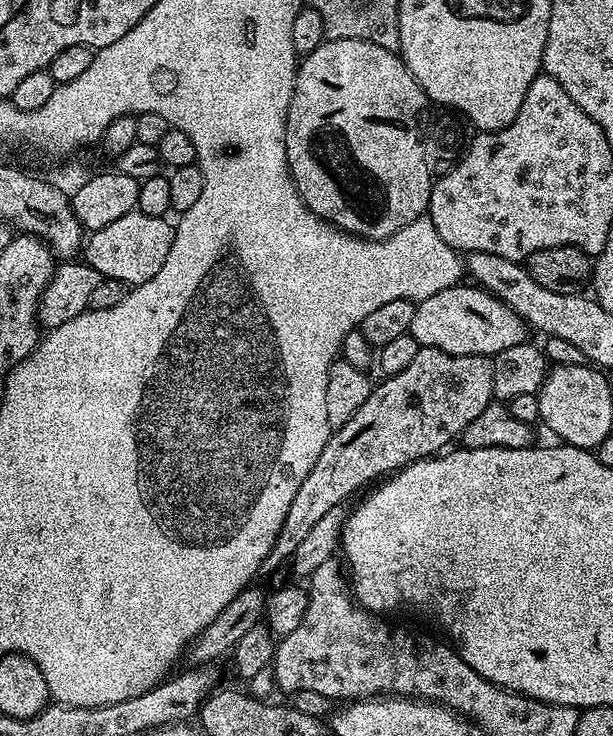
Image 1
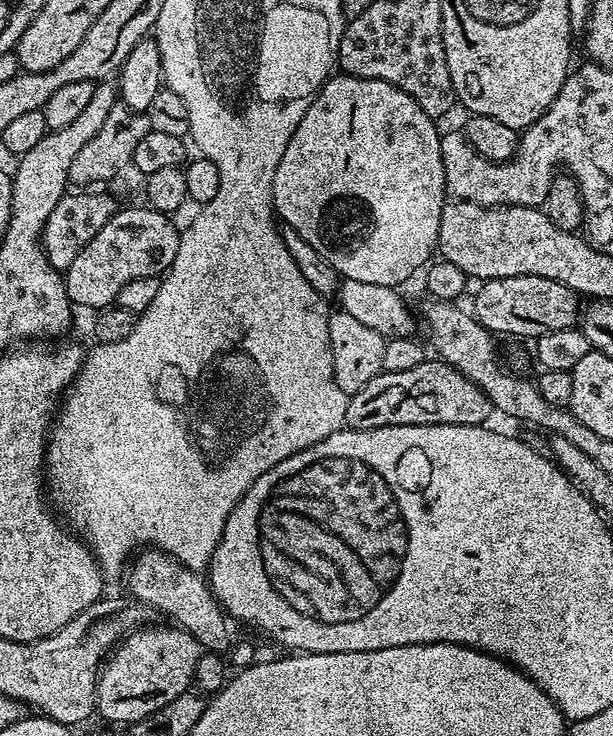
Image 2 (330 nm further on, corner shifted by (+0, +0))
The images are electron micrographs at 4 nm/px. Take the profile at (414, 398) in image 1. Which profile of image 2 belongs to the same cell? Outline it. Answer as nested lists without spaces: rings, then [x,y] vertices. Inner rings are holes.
[[[426,358],[422,366],[401,370],[398,374],[383,371],[362,390],[349,396],[345,425],[358,430],[381,428],[391,424],[478,424],[483,425],[494,409],[490,398],[477,384],[470,382],[454,366],[439,358]]]

